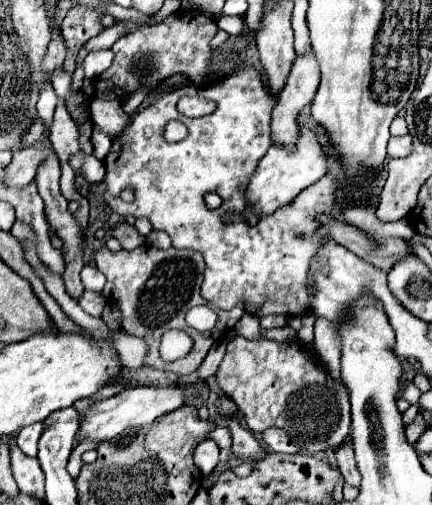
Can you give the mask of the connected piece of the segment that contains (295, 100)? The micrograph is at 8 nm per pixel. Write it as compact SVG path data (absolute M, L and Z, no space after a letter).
M315 53L297 55L287 77L283 91L277 97L277 107L273 111L273 143L283 143L293 147L297 135L297 115L299 111L313 101L313 95L319 85L319 65Z

